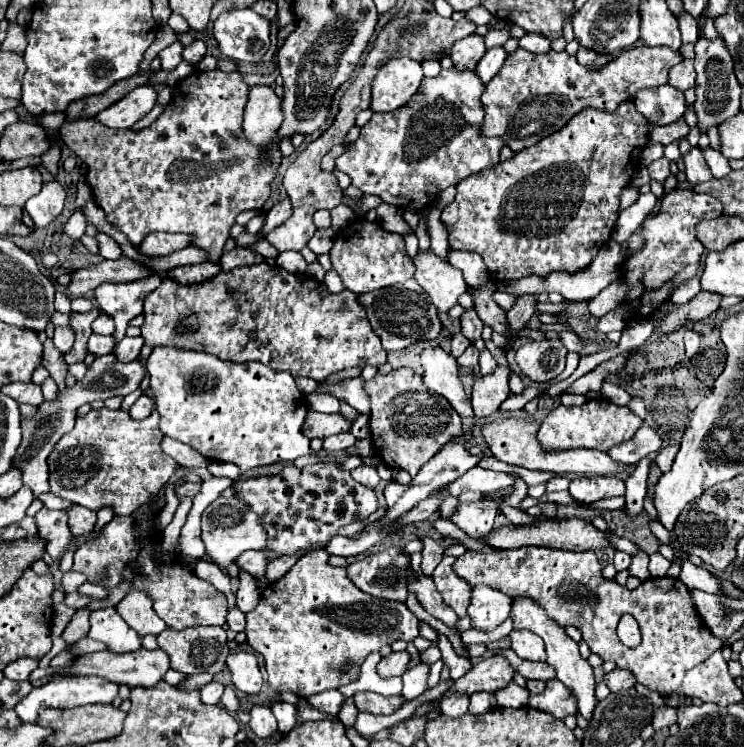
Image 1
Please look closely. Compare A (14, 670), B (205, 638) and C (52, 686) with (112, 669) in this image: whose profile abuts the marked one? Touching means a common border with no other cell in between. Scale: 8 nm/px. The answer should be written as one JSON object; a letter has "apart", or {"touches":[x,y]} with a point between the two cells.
{"A":{"touches":[31,672]},"B":{"touches":[166,656]},"C":{"touches":[97,676]}}

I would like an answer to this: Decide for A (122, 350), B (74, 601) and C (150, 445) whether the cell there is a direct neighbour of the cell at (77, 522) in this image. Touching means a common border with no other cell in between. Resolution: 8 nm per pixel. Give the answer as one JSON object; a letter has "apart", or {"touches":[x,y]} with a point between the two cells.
{"A":"apart","B":"apart","C":{"touches":[84,506]}}

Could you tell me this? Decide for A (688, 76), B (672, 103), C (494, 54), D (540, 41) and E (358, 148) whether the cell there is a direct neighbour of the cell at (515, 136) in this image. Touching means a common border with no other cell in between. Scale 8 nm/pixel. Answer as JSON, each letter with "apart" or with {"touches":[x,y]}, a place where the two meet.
{"A":{"touches":[674,66]},"B":{"touches":[648,88]},"C":{"touches":[498,70]},"D":{"touches":[535,52]},"E":{"touches":[483,119]}}

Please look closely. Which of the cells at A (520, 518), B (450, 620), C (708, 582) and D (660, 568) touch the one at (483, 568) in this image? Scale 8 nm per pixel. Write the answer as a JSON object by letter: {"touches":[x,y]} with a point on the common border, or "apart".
{"A":"apart","B":"apart","C":{"touches":[683,584]},"D":{"touches":[658,576]}}

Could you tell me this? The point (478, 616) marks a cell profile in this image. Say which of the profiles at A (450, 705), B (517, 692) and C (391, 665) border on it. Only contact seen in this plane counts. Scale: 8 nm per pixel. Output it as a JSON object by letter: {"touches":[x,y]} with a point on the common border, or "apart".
{"A":"apart","B":"apart","C":"apart"}

